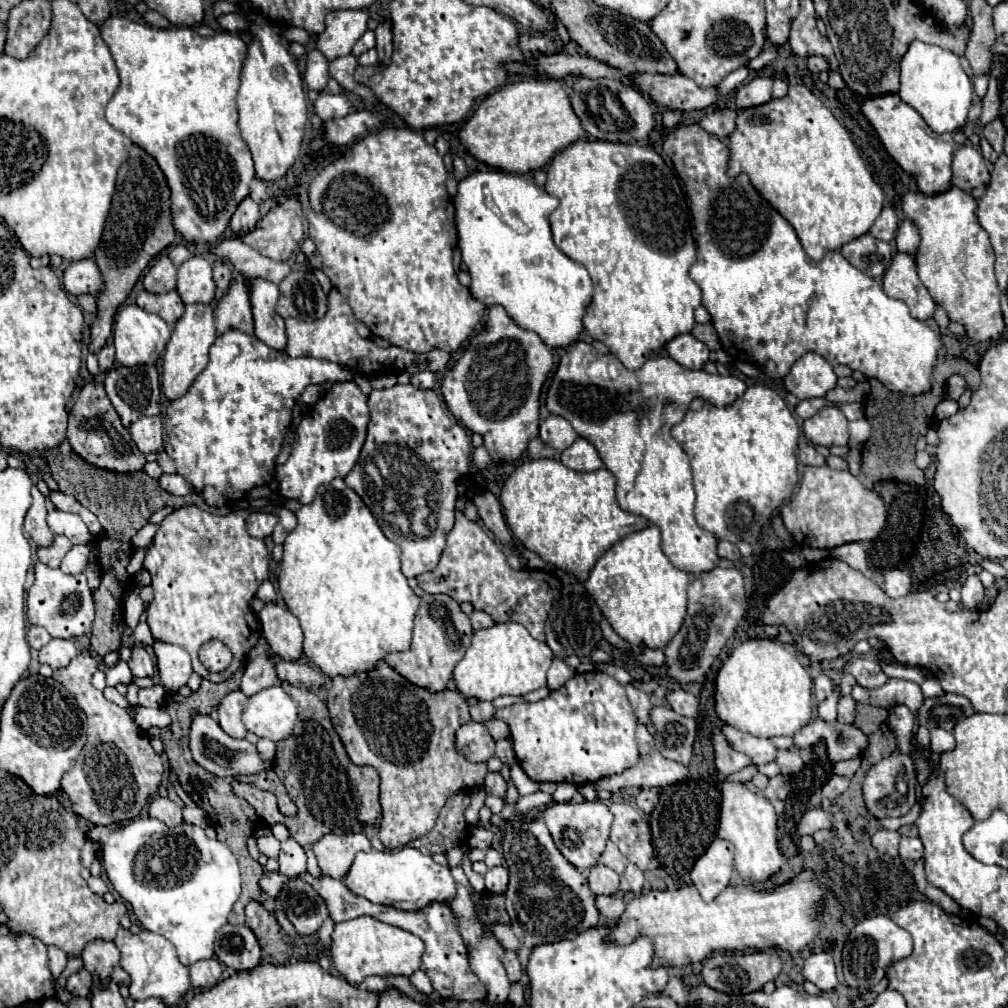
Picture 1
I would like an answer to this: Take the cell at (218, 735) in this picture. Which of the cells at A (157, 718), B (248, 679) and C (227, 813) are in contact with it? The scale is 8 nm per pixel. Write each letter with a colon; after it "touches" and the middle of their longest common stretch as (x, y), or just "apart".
A: apart
B: apart
C: touches (190, 749)

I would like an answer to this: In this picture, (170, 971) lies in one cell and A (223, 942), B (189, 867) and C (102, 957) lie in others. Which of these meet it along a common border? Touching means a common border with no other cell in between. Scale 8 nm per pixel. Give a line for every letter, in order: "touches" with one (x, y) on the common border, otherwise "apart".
A: apart
B: touches (170, 942)
C: touches (121, 964)

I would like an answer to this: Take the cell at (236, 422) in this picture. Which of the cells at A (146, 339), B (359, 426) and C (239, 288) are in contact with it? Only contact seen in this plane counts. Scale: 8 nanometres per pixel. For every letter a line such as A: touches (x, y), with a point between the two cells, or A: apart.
A: apart
B: touches (339, 381)
C: touches (238, 330)

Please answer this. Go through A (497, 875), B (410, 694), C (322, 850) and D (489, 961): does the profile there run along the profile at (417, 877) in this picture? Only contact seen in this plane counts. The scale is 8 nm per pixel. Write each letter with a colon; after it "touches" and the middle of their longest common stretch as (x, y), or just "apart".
A: apart
B: touches (398, 847)
C: touches (353, 860)
D: touches (454, 892)

